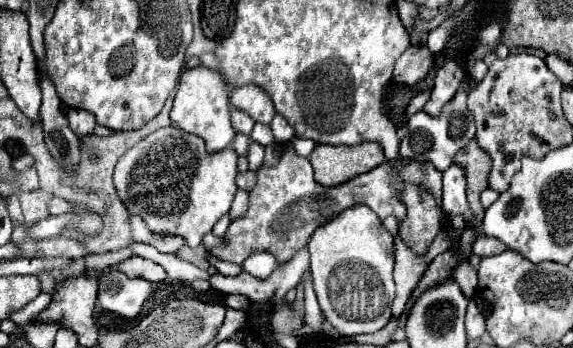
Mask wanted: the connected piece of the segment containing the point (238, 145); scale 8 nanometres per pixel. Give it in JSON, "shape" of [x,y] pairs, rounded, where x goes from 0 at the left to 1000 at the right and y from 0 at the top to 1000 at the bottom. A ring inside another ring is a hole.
{"shape":[[[414,385],[410,402],[407,402],[407,431],[417,448],[428,448],[435,437],[435,414],[438,414],[438,397],[431,385]]]}

